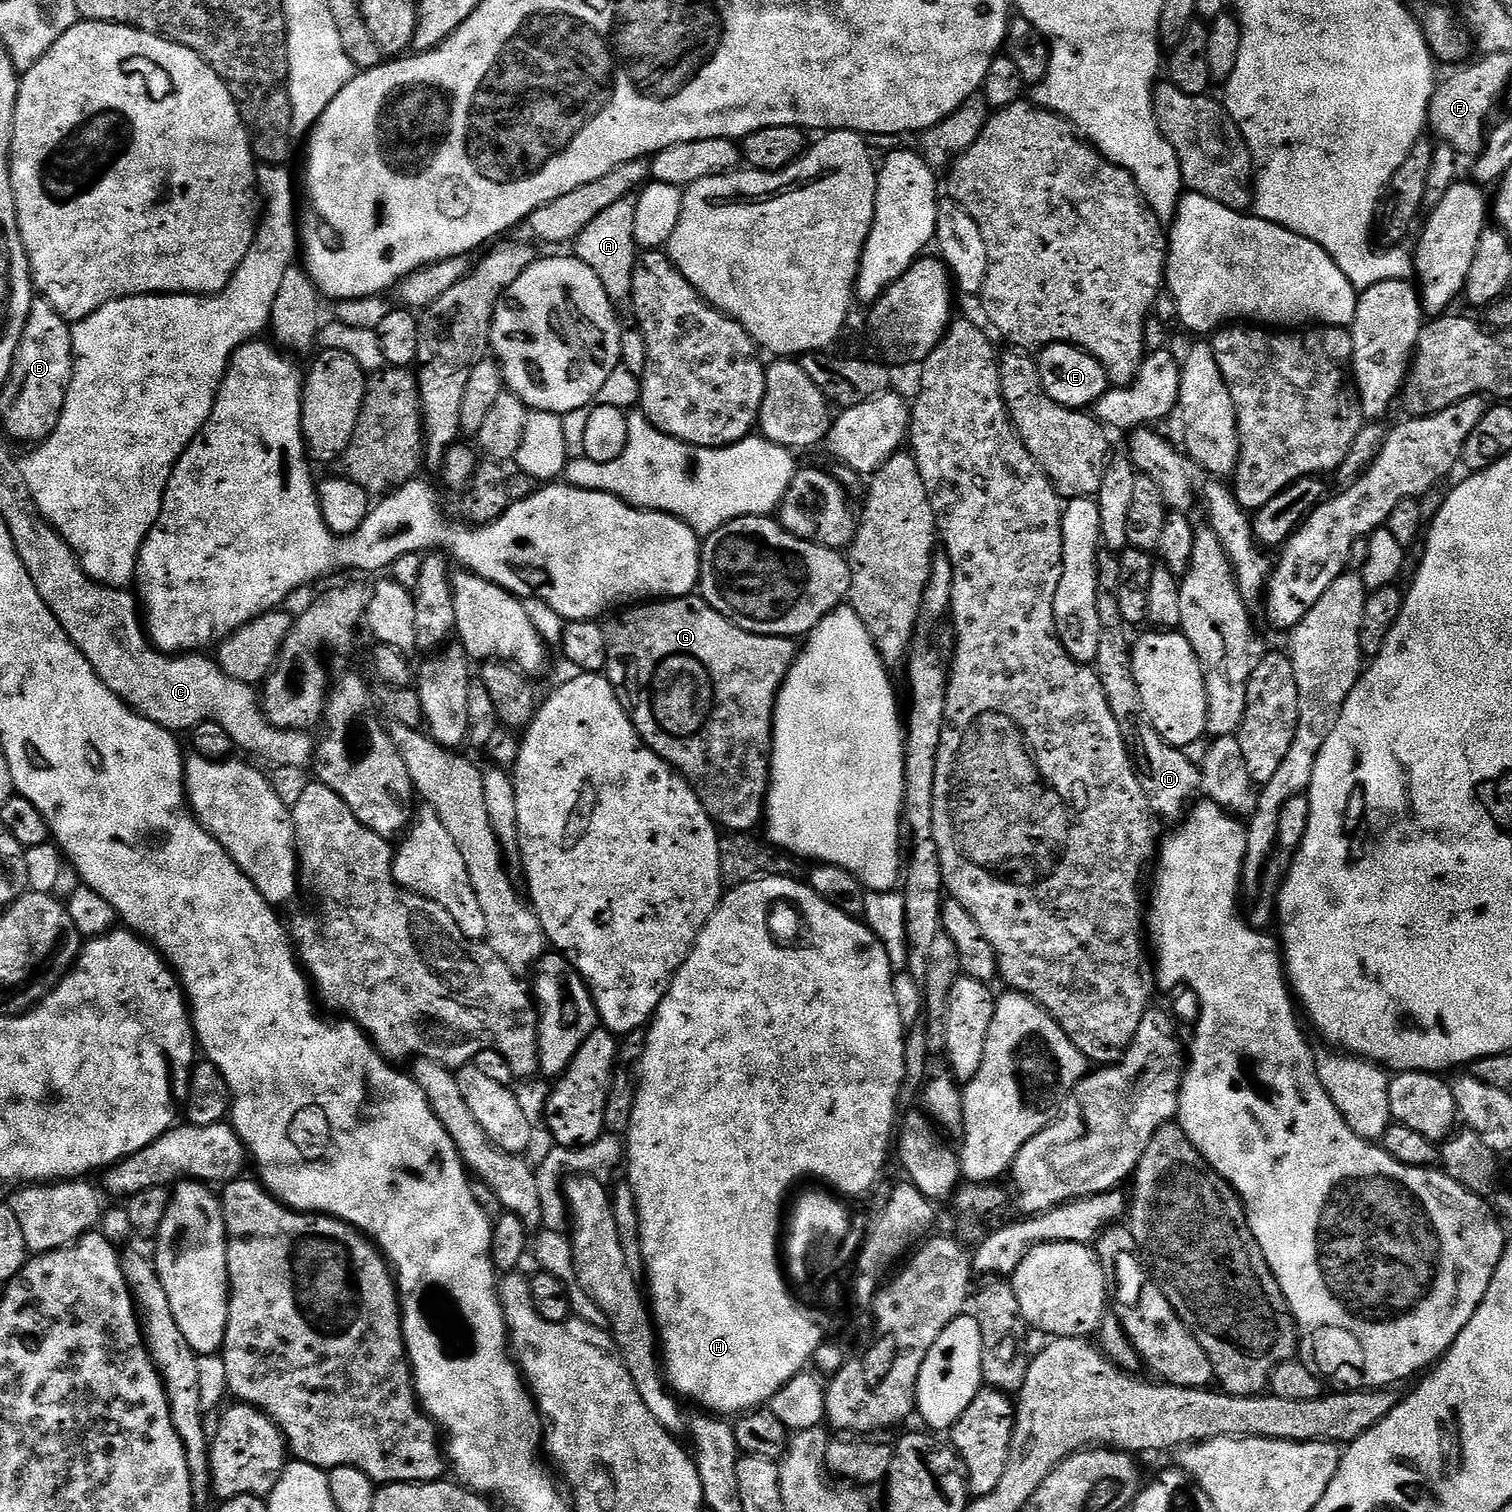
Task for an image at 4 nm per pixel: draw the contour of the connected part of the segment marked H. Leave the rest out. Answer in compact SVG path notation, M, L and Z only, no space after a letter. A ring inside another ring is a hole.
M768 874L763 878L748 880L744 884L736 887L729 887L720 897L720 905L710 914L706 926L698 934L698 938L693 942L692 948L688 951L687 958L682 962L682 966L674 974L674 978L668 987L668 993L664 995L663 1002L656 1007L656 1014L647 1025L646 1031L648 1041L644 1047L644 1053L638 1065L640 1080L636 1084L636 1101L634 1102L634 1114L630 1118L630 1126L626 1133L626 1168L628 1166L628 1176L626 1182L632 1187L632 1193L638 1206L638 1218L640 1219L640 1241L642 1242L642 1254L644 1255L644 1271L646 1273L646 1288L652 1291L652 1300L650 1296L650 1312L654 1317L654 1327L658 1333L658 1344L662 1349L662 1372L670 1385L671 1391L677 1397L685 1401L693 1400L693 1405L707 1410L713 1414L728 1414L724 1412L736 1412L735 1414L747 1414L761 1406L767 1405L776 1392L782 1390L788 1382L795 1376L803 1373L809 1367L813 1359L815 1350L819 1347L816 1341L816 1323L812 1312L802 1310L796 1312L792 1308L792 1300L784 1296L784 1287L780 1284L780 1276L776 1276L776 1263L772 1260L772 1236L781 1232L781 1228L776 1221L776 1204L780 1204L780 1192L788 1188L788 1180L792 1176L801 1176L806 1170L814 1170L815 1176L824 1176L824 1180L832 1180L832 1184L837 1184L839 1188L844 1188L844 1192L858 1192L859 1188L873 1187L874 1182L880 1176L880 1171L884 1168L884 1159L888 1156L888 1139L893 1139L894 1128L892 1132L892 1123L896 1120L898 1113L898 1101L900 1098L900 1087L904 1081L904 1037L906 1035L906 1026L902 1018L898 1018L898 1006L894 1006L894 982L893 970L890 966L890 958L886 958L886 950L882 942L868 929L868 925L861 922L857 917L848 916L843 910L824 900L814 889L808 887L807 883L791 880L788 876L778 876L779 874Z

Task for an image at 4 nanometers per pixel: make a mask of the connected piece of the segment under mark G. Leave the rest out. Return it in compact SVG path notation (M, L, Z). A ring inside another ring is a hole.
M699 594L660 598L655 602L640 602L635 606L625 607L621 612L624 612L621 616L613 615L611 617L613 620L603 625L608 663L606 675L614 686L614 694L618 702L622 702L622 710L626 710L630 722L644 741L644 747L658 754L684 777L684 781L694 790L698 802L702 802L710 819L721 829L729 833L751 833L754 830L752 828L758 827L759 824L761 827L766 816L768 786L772 778L772 719L776 713L776 695L780 693L788 671L792 669L792 664L796 660L797 641L787 636L759 636L742 630L734 626L734 622L722 618L722 614L711 608Z

